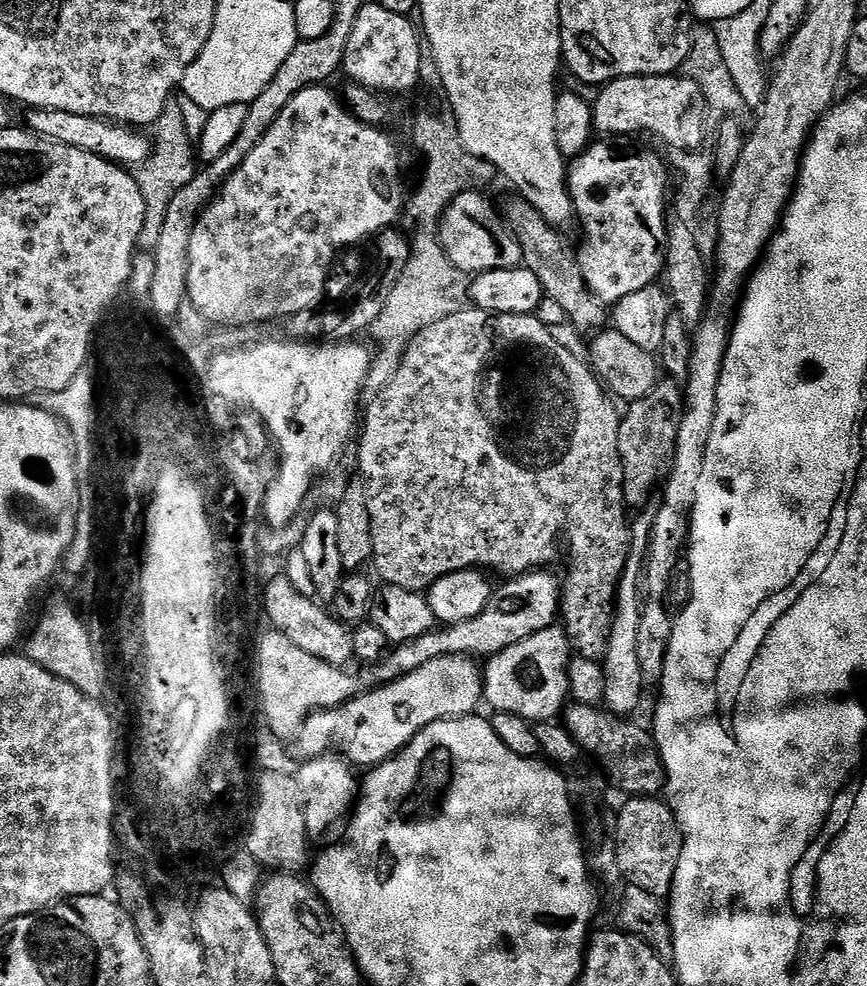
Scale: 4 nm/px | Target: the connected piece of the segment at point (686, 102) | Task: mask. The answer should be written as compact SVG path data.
M683 75L627 76L611 80L595 93L592 127L604 138L628 138L631 132L649 132L677 150L696 150L704 140L708 107L705 90Z

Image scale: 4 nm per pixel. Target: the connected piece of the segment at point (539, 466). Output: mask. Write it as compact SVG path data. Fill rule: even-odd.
M468 306L468 309L466 308L457 310L454 314L442 318L442 322L434 322L434 326L426 326L426 330L422 330L418 335L408 341L408 349L404 352L402 359L400 359L400 365L394 374L394 378L377 395L380 397L369 406L368 414L365 418L363 415L362 433L358 438L358 444L360 440L361 472L359 472L359 475L362 477L368 490L370 530L374 538L372 564L374 565L374 569L376 568L377 574L381 576L381 581L384 584L402 586L411 592L424 592L431 584L438 582L438 578L442 578L446 574L454 574L455 572L487 570L489 573L501 572L501 577L511 578L513 576L521 576L524 572L548 570L556 566L552 564L565 564L568 567L568 573L563 573L562 576L562 595L560 598L562 627L568 633L568 638L572 642L572 651L576 656L581 656L587 660L603 661L606 650L608 649L608 639L612 633L612 620L616 616L616 587L620 584L624 567L628 561L628 551L632 548L632 530L629 521L627 519L624 521L624 512L626 513L626 505L624 503L624 475L622 474L622 458L618 454L618 426L620 425L621 413L618 411L618 408L616 412L615 406L617 407L617 405L610 399L609 393L606 391L604 385L600 383L600 379L592 371L591 367L581 357L580 361L566 345L559 344L552 337L551 330L539 320L541 318L539 315L519 316L518 314L498 314L497 312L484 312L481 308L475 306Z

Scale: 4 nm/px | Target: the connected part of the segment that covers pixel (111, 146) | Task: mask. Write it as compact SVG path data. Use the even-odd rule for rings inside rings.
M49 108L32 110L27 114L29 115L27 127L44 140L52 140L54 143L61 144L62 146L74 146L78 150L86 150L90 154L102 156L105 160L112 161L113 164L139 166L147 162L149 156L152 155L153 141L149 139L149 137L147 140L147 138L140 133L143 131L137 130L135 127L127 124L117 124L110 120L99 120L98 118L90 118L89 116L82 116L80 114L66 114L62 110L50 110Z

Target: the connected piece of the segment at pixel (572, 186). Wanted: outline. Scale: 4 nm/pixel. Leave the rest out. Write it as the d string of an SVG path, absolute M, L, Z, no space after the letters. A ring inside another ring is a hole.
M593 142L567 169L568 191L571 192L578 220L584 223L588 237L578 248L580 269L586 286L605 304L615 306L626 294L656 284L666 267L666 211L664 199L668 196L668 172L656 152L639 148L632 142Z

